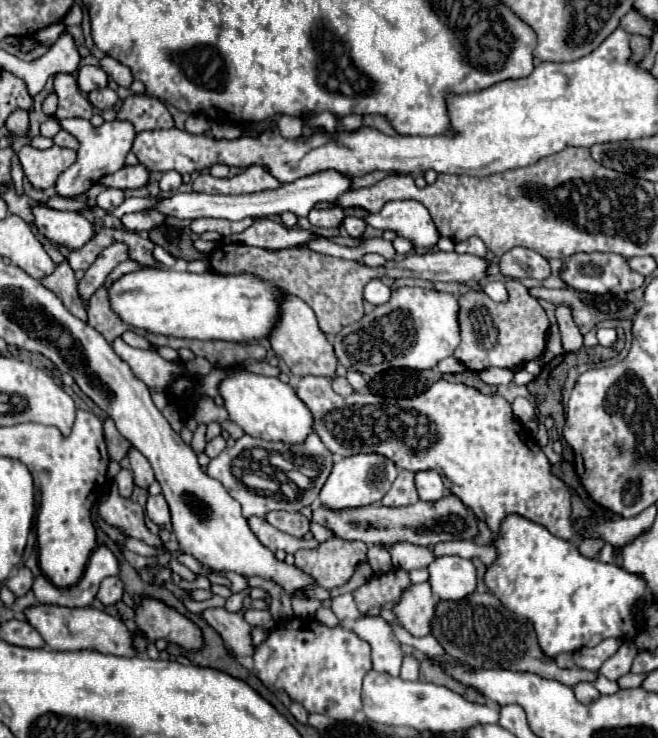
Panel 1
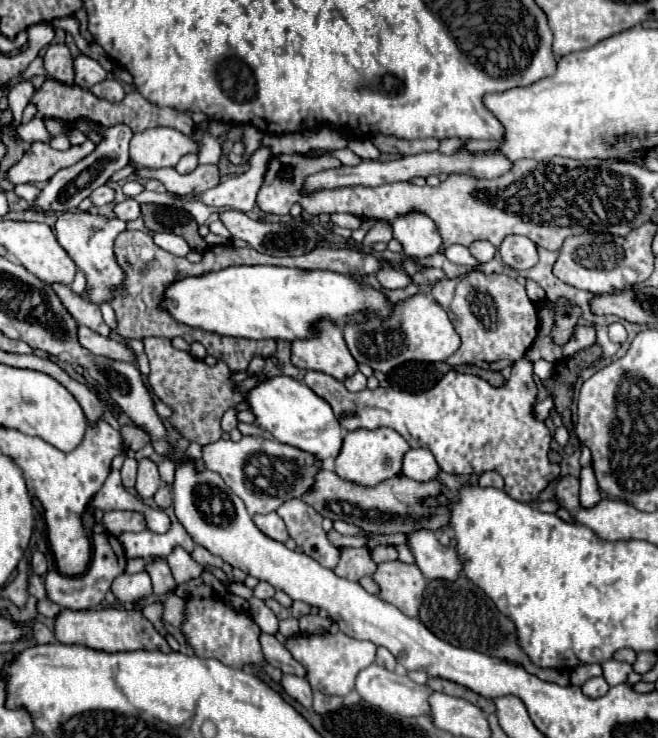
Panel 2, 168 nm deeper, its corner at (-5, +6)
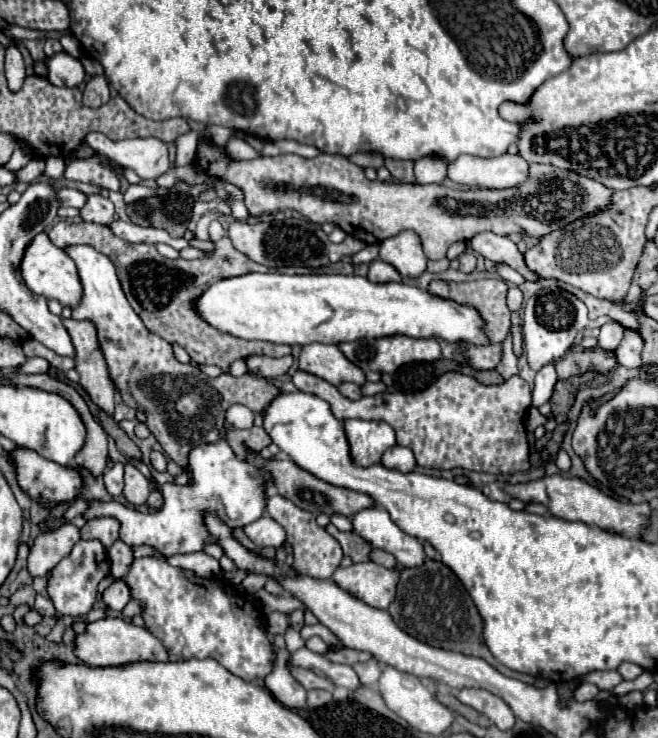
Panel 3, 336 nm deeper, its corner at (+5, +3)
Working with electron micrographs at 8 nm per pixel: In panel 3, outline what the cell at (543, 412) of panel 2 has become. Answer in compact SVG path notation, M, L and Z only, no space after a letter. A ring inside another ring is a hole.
M547 364L537 372L535 388L533 388L533 406L535 408L539 408L541 404L545 404L551 398L555 382L557 382L557 372L553 364Z

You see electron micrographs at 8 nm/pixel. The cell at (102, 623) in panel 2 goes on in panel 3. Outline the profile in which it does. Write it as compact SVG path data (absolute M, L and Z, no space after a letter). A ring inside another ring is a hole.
M101 618L89 622L85 632L77 634L73 640L75 656L87 666L123 666L139 660L161 660L167 662L167 648L149 630L133 626L123 618Z

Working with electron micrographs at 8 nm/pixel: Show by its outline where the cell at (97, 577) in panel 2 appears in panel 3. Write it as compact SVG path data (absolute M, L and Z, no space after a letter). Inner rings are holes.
M79 540L71 554L65 556L49 574L47 578L47 592L49 598L61 616L85 616L97 598L99 582L111 574L111 564L105 546L99 540Z

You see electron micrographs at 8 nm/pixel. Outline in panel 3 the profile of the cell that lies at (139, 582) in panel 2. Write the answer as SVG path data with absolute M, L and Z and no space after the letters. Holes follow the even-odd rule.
M115 580L105 592L103 592L103 602L111 608L111 610L123 610L127 606L127 602L131 600L131 588L123 582L123 580Z

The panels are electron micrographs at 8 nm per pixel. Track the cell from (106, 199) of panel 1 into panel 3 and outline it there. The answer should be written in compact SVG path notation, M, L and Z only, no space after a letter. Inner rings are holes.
M59 188L57 198L59 198L61 206L73 206L73 208L83 208L87 202L87 194L83 194L81 190L75 190L75 188Z

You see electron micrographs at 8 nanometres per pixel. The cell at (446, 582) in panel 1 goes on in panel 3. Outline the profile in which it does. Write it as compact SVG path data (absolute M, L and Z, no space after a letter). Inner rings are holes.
M367 508L353 516L355 532L365 538L373 548L381 548L397 558L397 562L405 568L419 568L427 562L423 544L403 532L397 522L383 508Z

